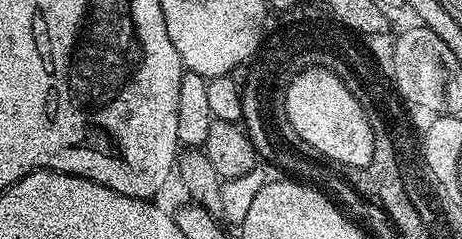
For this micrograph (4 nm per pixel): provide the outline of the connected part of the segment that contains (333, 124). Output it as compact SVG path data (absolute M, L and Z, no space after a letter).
M308 67L298 72L285 90L285 103L290 124L307 145L313 145L335 161L345 162L350 169L368 168L371 153L375 153L375 141L367 115L335 72L323 67Z

